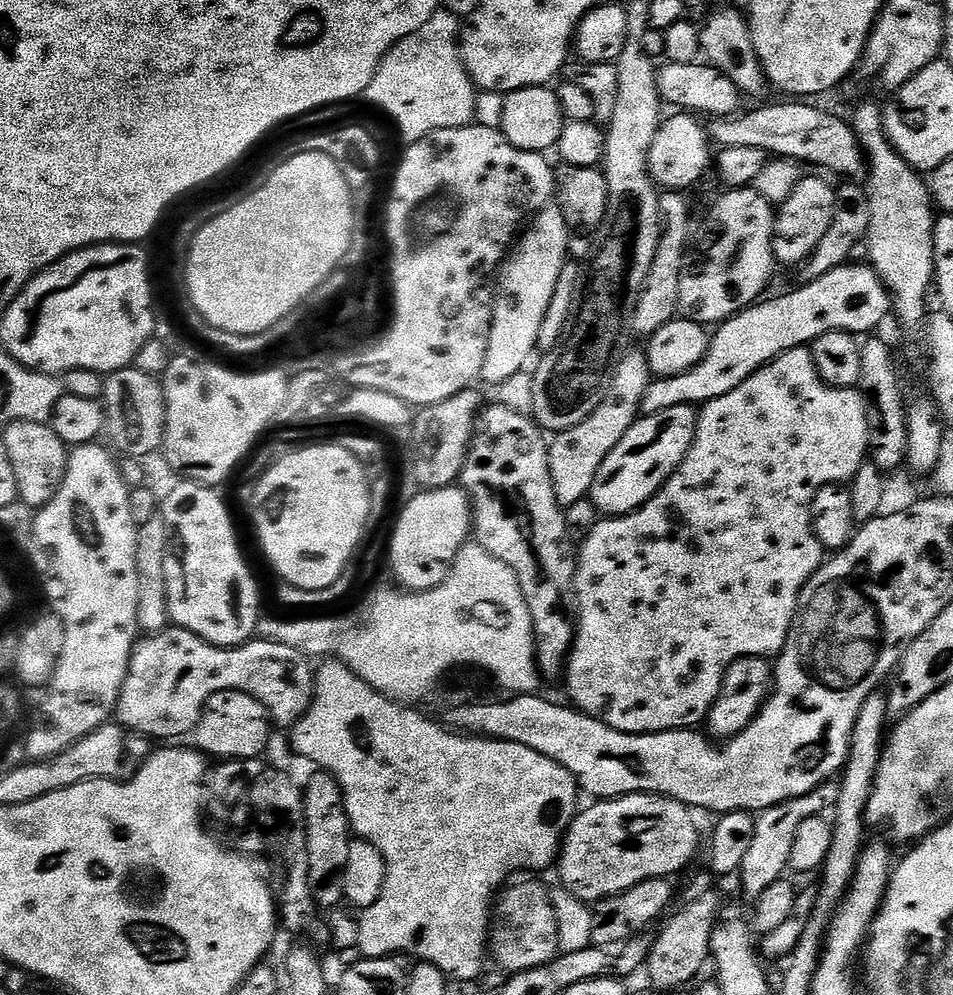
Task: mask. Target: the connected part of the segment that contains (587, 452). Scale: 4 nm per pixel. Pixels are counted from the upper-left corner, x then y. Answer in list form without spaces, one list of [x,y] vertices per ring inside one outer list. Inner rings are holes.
[[[629,354],[624,356],[614,374],[612,389],[606,394],[606,398],[600,403],[598,410],[594,410],[594,414],[590,414],[585,420],[578,422],[578,426],[570,426],[570,430],[555,433],[551,437],[548,446],[550,474],[554,482],[554,494],[558,498],[560,505],[573,504],[585,499],[591,493],[594,486],[594,478],[598,474],[602,462],[606,462],[606,454],[610,454],[610,450],[614,450],[614,446],[618,446],[618,442],[622,442],[626,430],[630,430],[630,426],[634,426],[634,422],[640,419],[644,406],[644,395],[653,379],[647,355],[640,354],[640,356],[635,356],[635,354]]]

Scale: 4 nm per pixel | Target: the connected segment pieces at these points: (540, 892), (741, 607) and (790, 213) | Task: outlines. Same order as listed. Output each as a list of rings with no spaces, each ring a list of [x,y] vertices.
[[[528,878],[525,884],[507,888],[499,893],[490,912],[487,947],[491,959],[493,956],[508,974],[549,964],[560,952],[558,918],[554,914],[549,885],[544,885],[540,878]]]
[[[808,346],[786,350],[786,354],[774,358],[766,366],[762,366],[753,376],[746,378],[746,382],[742,382],[742,386],[730,390],[730,394],[722,394],[722,398],[714,398],[710,403],[703,405],[696,417],[696,437],[694,438],[694,442],[690,446],[686,458],[678,466],[675,474],[638,511],[631,512],[629,516],[615,517],[611,522],[597,522],[595,526],[588,529],[586,535],[583,537],[583,540],[585,539],[584,545],[582,543],[579,545],[578,559],[576,561],[575,590],[576,607],[578,609],[578,631],[576,633],[576,643],[572,645],[572,651],[568,654],[566,680],[569,680],[572,684],[584,684],[584,704],[582,704],[582,711],[587,716],[592,716],[596,720],[602,721],[606,726],[610,726],[614,730],[622,730],[623,732],[674,732],[678,728],[692,730],[697,726],[703,725],[708,719],[709,710],[714,706],[714,702],[722,690],[724,675],[727,674],[728,667],[735,660],[740,660],[743,656],[772,658],[784,651],[784,643],[788,641],[788,632],[792,629],[792,619],[796,617],[796,609],[800,607],[800,595],[803,594],[804,588],[808,584],[808,579],[820,569],[821,564],[826,559],[826,550],[818,542],[818,538],[812,529],[812,503],[814,502],[814,498],[818,494],[818,490],[822,490],[822,486],[830,486],[831,484],[847,485],[851,482],[854,474],[858,474],[860,467],[866,463],[866,457],[868,455],[868,411],[866,410],[864,393],[856,388],[832,388],[828,385],[822,378],[822,374],[818,374],[818,366],[814,366],[812,349]]]
[[[805,175],[794,186],[790,198],[786,198],[779,205],[776,212],[776,232],[772,235],[772,249],[777,261],[781,265],[803,265],[808,256],[826,238],[826,230],[830,230],[830,222],[834,222],[834,210],[836,209],[836,188],[828,185],[823,180],[825,177]]]

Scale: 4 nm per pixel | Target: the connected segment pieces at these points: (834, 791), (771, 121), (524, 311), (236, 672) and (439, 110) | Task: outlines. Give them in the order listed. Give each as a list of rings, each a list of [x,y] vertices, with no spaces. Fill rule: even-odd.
[[[829,782],[823,788],[816,788],[810,794],[790,798],[778,806],[770,806],[756,816],[754,842],[750,842],[750,851],[746,853],[746,858],[738,873],[738,880],[744,883],[744,892],[749,896],[749,901],[755,902],[769,886],[774,886],[774,882],[781,880],[789,871],[790,850],[794,847],[794,837],[798,835],[798,826],[802,826],[806,818],[814,818],[825,810],[831,809],[839,796],[839,790],[839,783]]]
[[[787,101],[788,104],[764,104],[761,108],[756,108],[753,112],[747,110],[727,118],[716,118],[707,125],[709,137],[713,145],[720,148],[730,146],[758,146],[758,150],[767,152],[769,157],[791,159],[802,164],[806,162],[816,164],[825,168],[825,173],[833,172],[840,178],[860,178],[865,175],[866,161],[864,153],[857,141],[851,125],[820,108],[810,106],[808,102]]]
[[[556,206],[544,208],[541,212],[537,212],[523,229],[522,235],[515,241],[499,273],[498,291],[495,293],[492,306],[490,346],[486,346],[486,362],[482,366],[480,375],[483,383],[504,384],[507,380],[514,379],[527,366],[532,352],[537,351],[536,343],[538,342],[538,330],[542,330],[542,318],[546,318],[550,298],[554,298],[554,286],[558,286],[558,278],[568,259],[568,227],[564,213]]]
[[[172,626],[163,632],[145,635],[133,648],[132,661],[114,716],[125,728],[139,736],[149,737],[153,741],[172,742],[175,736],[187,737],[195,732],[196,723],[202,718],[202,710],[211,696],[222,690],[238,690],[258,698],[277,729],[291,730],[307,714],[316,695],[314,668],[308,664],[311,664],[309,657],[303,652],[279,644],[277,640],[253,638],[238,648],[215,648],[193,632]]]
[[[447,10],[434,13],[430,22],[422,26],[422,30],[414,30],[414,34],[402,38],[402,42],[398,42],[389,50],[386,58],[378,66],[370,86],[364,91],[363,99],[369,100],[374,107],[381,108],[396,123],[405,145],[417,144],[432,132],[464,128],[475,121],[478,89],[468,76],[464,57],[460,55],[461,39],[461,17]]]

